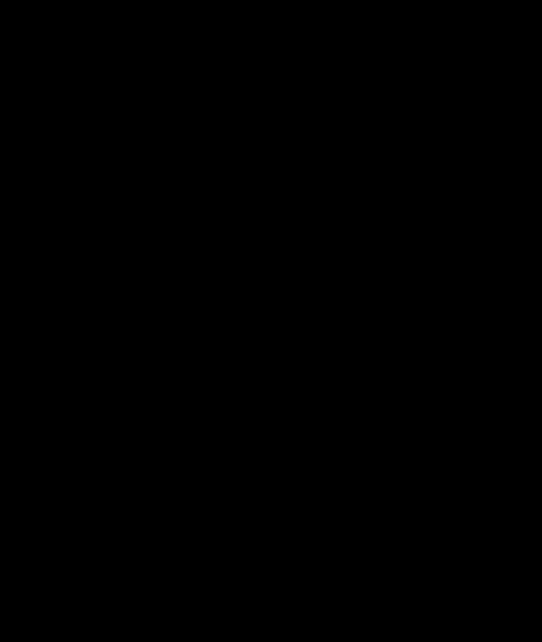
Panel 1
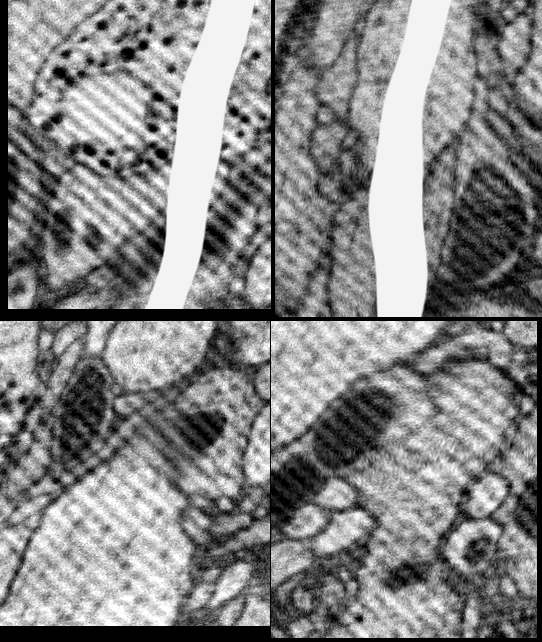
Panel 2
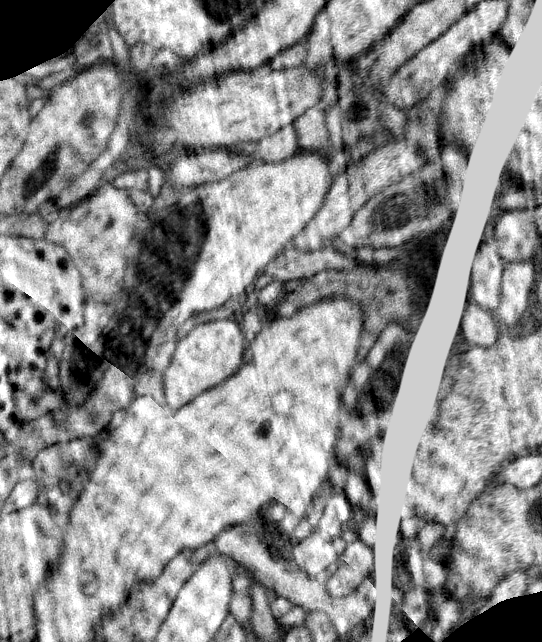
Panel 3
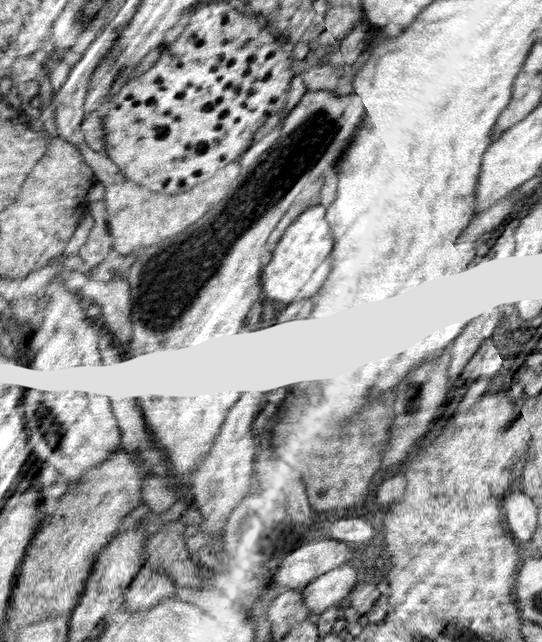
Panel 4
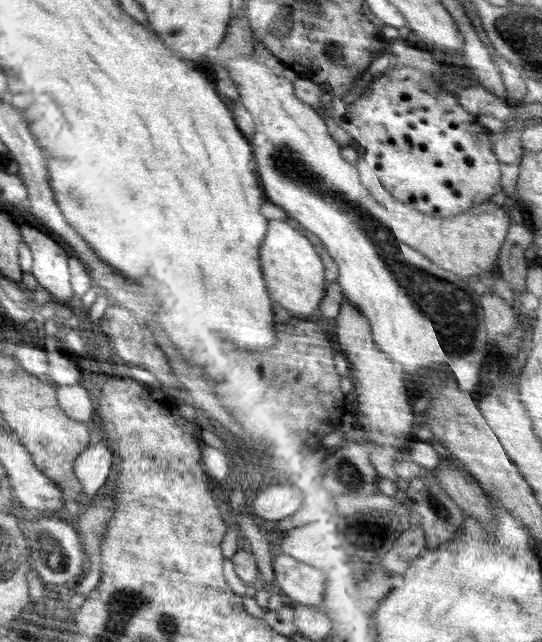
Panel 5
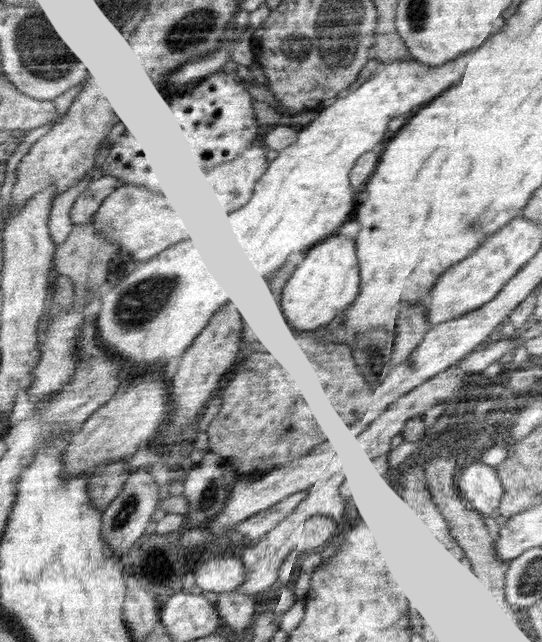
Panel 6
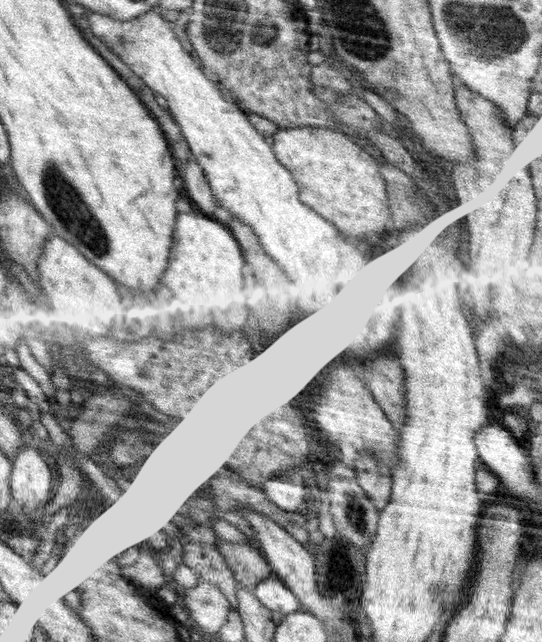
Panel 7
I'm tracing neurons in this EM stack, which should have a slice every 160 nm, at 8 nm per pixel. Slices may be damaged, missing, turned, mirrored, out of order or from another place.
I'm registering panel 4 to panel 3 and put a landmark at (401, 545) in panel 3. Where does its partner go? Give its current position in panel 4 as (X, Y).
(526, 351)

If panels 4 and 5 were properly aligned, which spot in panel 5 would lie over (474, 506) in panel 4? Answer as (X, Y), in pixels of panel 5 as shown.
(137, 471)

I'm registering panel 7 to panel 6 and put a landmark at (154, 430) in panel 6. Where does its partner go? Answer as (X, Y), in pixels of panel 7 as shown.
(350, 453)

